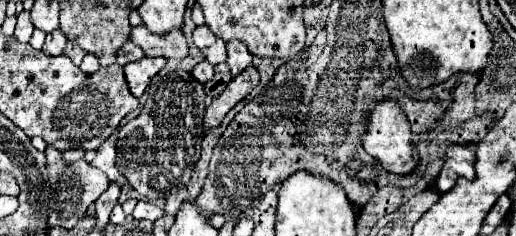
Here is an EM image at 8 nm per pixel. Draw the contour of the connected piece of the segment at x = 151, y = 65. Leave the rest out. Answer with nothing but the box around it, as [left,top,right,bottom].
[124,59,166,97]

